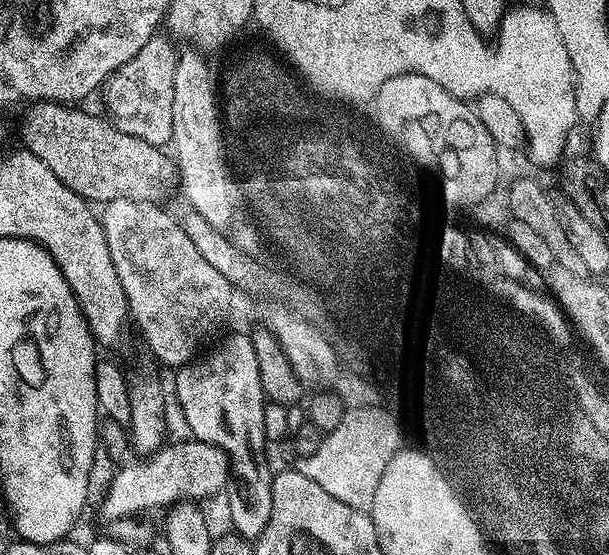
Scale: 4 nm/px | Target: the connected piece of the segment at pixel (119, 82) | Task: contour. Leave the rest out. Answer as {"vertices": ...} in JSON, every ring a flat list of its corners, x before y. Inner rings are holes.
{"vertices":[[156,33,149,41,145,41,135,57,129,57,121,69,114,71,101,88,102,110,112,125,121,129,121,133,129,133,129,137,141,137,141,141,160,149,166,148,173,139,176,54,176,44,166,34]]}

